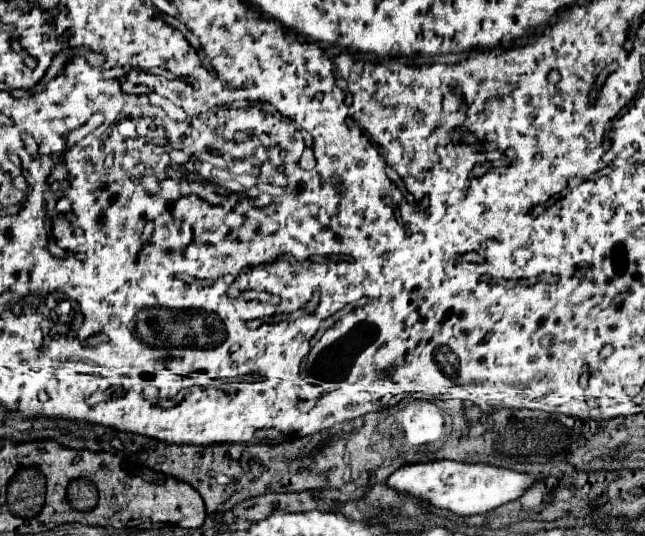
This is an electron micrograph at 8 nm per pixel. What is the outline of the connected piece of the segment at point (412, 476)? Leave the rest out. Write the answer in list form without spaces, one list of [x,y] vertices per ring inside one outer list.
[[[439,460],[439,462],[419,462],[409,464],[391,474],[387,484],[397,492],[407,492],[417,498],[431,502],[437,508],[445,508],[453,514],[471,516],[485,514],[501,504],[513,502],[525,494],[525,490],[535,482],[531,474],[523,474],[509,468],[497,468],[491,464],[467,464],[455,460]]]

